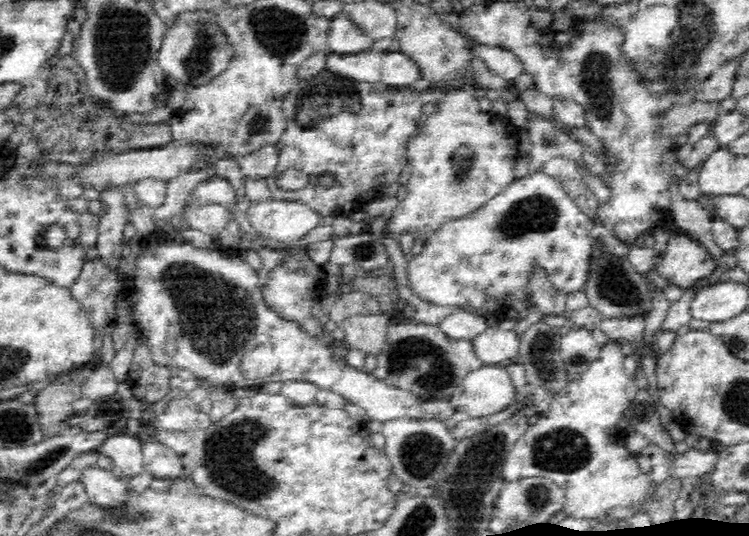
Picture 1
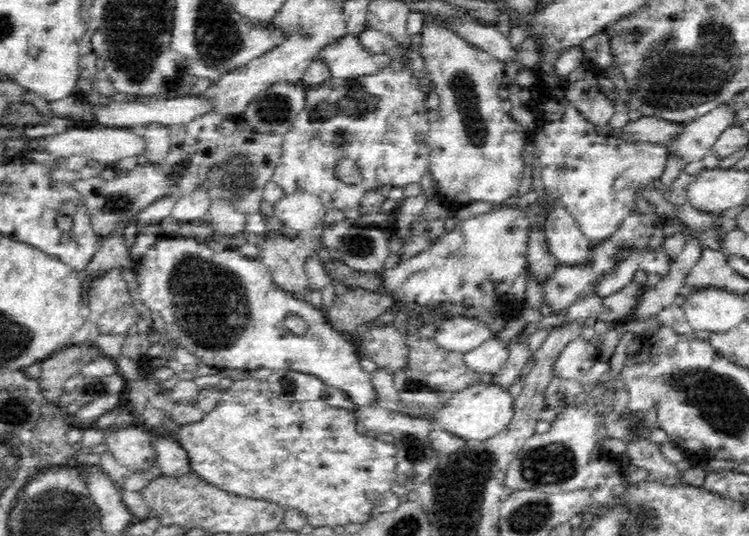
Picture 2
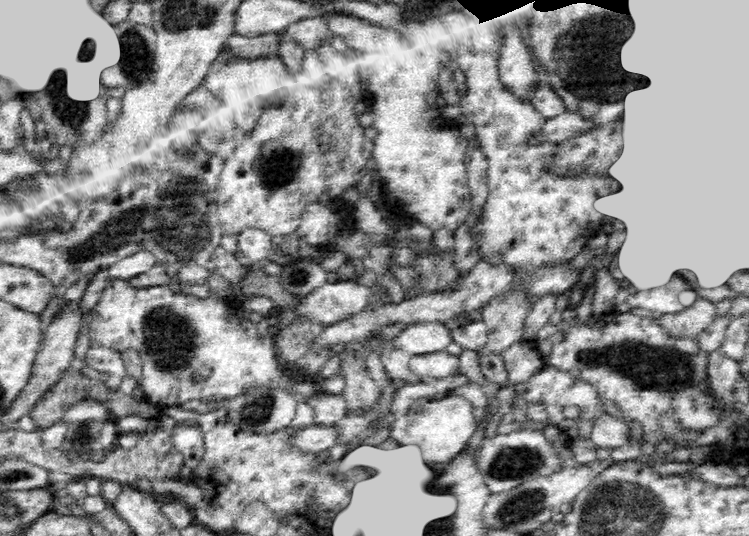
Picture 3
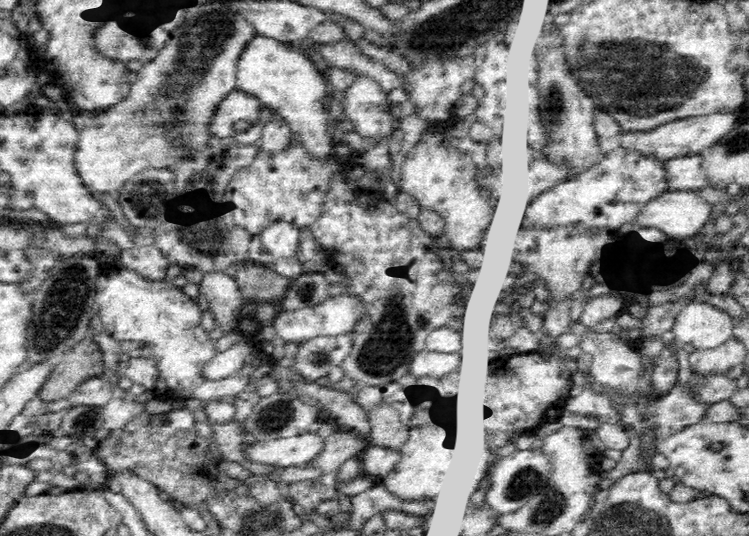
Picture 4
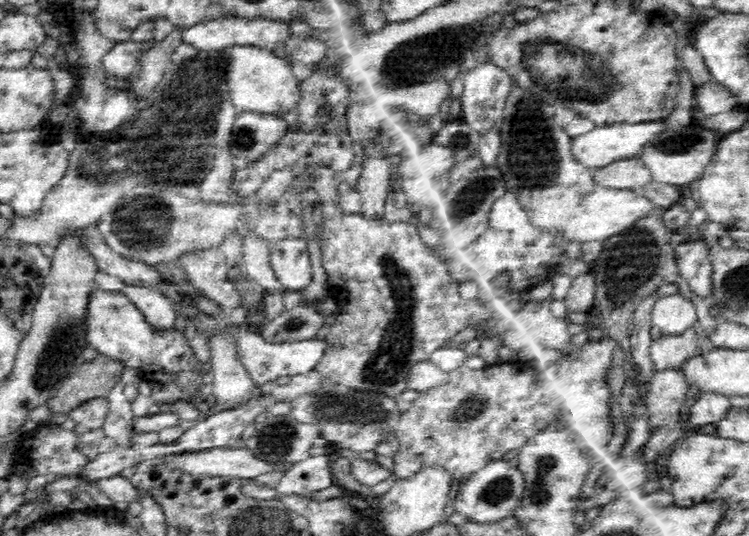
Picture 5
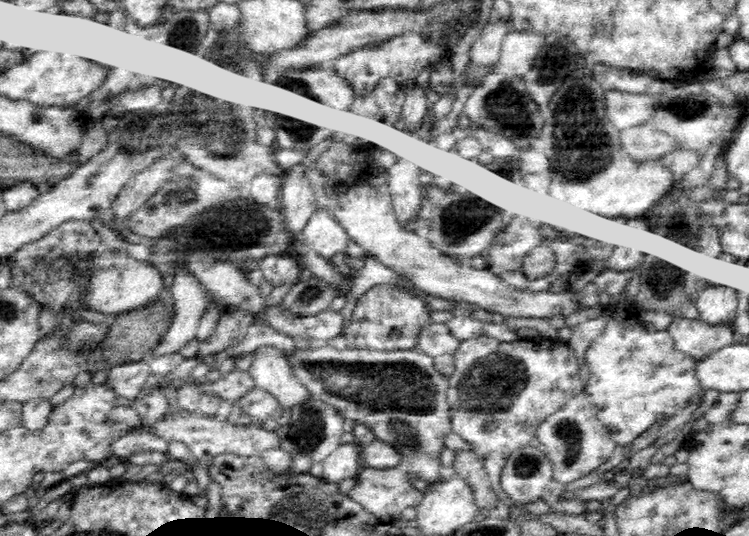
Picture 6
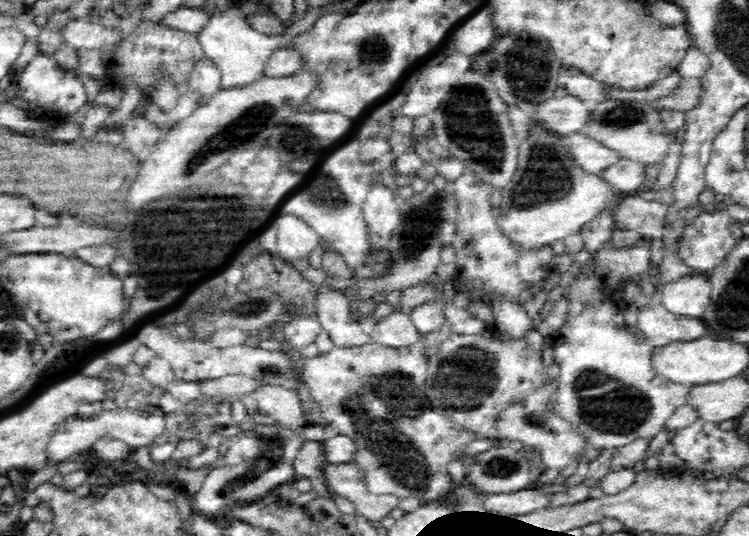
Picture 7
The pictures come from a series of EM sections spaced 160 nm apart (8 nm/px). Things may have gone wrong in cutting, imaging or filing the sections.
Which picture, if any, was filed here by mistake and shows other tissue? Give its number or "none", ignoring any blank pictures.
none

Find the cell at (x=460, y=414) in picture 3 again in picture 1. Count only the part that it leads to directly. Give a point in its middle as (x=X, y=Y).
(x=489, y=389)

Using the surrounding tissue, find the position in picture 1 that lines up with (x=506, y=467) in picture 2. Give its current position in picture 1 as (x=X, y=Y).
(x=509, y=455)

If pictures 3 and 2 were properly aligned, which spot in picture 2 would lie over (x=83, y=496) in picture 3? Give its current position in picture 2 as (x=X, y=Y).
(x=88, y=445)

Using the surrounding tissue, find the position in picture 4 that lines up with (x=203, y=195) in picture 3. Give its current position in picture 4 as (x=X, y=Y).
(x=224, y=185)

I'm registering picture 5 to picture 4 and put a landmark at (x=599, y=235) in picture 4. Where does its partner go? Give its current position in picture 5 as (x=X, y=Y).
(x=568, y=237)

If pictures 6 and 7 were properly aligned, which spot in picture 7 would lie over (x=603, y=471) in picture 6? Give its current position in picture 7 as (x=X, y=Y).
(x=585, y=467)

